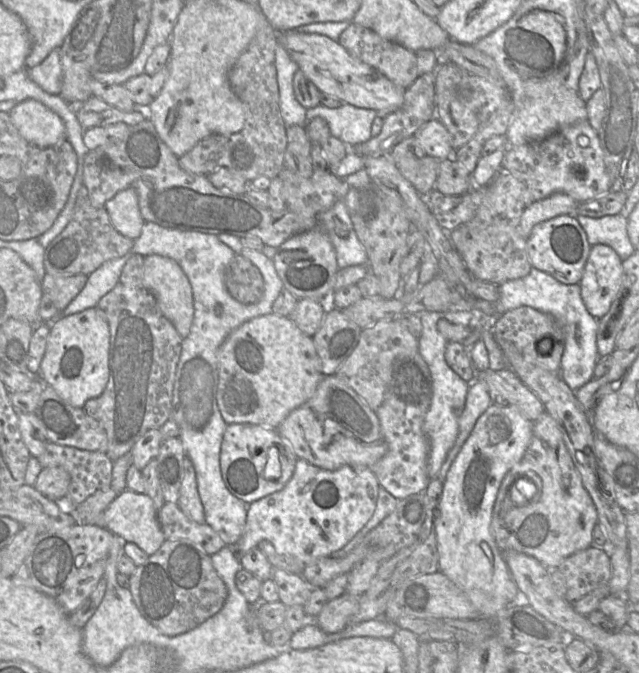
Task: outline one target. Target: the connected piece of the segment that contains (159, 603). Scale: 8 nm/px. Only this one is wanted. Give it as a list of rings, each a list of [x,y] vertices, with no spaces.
[[[166,539],[147,561],[129,576],[129,590],[141,615],[162,634],[177,636],[188,632],[216,614],[227,599],[227,587],[213,567],[211,556],[189,540]]]

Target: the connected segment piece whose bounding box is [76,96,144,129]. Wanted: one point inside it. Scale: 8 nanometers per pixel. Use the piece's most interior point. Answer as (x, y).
(94, 112)

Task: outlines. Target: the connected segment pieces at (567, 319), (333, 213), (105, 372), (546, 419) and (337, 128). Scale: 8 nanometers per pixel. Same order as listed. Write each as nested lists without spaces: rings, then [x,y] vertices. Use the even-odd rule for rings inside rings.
[[[532,267],[528,275],[508,280],[499,286],[499,299],[494,303],[495,315],[490,318],[491,323],[475,327],[469,337],[460,342],[465,349],[470,349],[477,341],[481,340],[484,329],[493,329],[496,318],[509,310],[528,306],[541,312],[550,314],[563,330],[565,349],[562,355],[559,375],[572,390],[576,391],[593,378],[594,368],[598,361],[596,333],[598,318],[593,317],[586,309],[581,298],[579,284],[564,284],[557,281],[550,274]]]
[[[346,196],[316,216],[334,246],[339,269],[368,265],[368,256],[354,230]]]
[[[97,307],[69,316],[58,316],[50,324],[46,350],[37,376],[70,405],[83,408],[89,399],[100,396],[106,388],[109,380],[109,348],[108,321]]]
[[[547,413],[533,422],[533,433],[528,448],[522,459],[514,465],[504,476],[499,486],[492,511],[491,531],[498,548],[501,551],[514,550],[537,559],[549,570],[557,569],[568,556],[591,547],[592,531],[597,524],[596,507],[582,485],[580,475],[575,468],[571,455],[564,443],[562,433],[557,422]],[[537,475],[541,479],[539,497],[532,497],[524,505],[516,505],[510,497],[511,485],[520,478],[530,480]]]
[[[348,103],[328,108],[318,105],[307,109],[308,120],[321,117],[329,124],[331,134],[347,146],[359,146],[372,138],[371,126],[379,113]]]

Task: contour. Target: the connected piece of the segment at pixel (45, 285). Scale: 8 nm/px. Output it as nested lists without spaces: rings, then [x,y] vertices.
[[[46,273],[42,278],[42,295],[47,296],[62,312],[81,292],[86,282],[86,275],[62,277]]]

